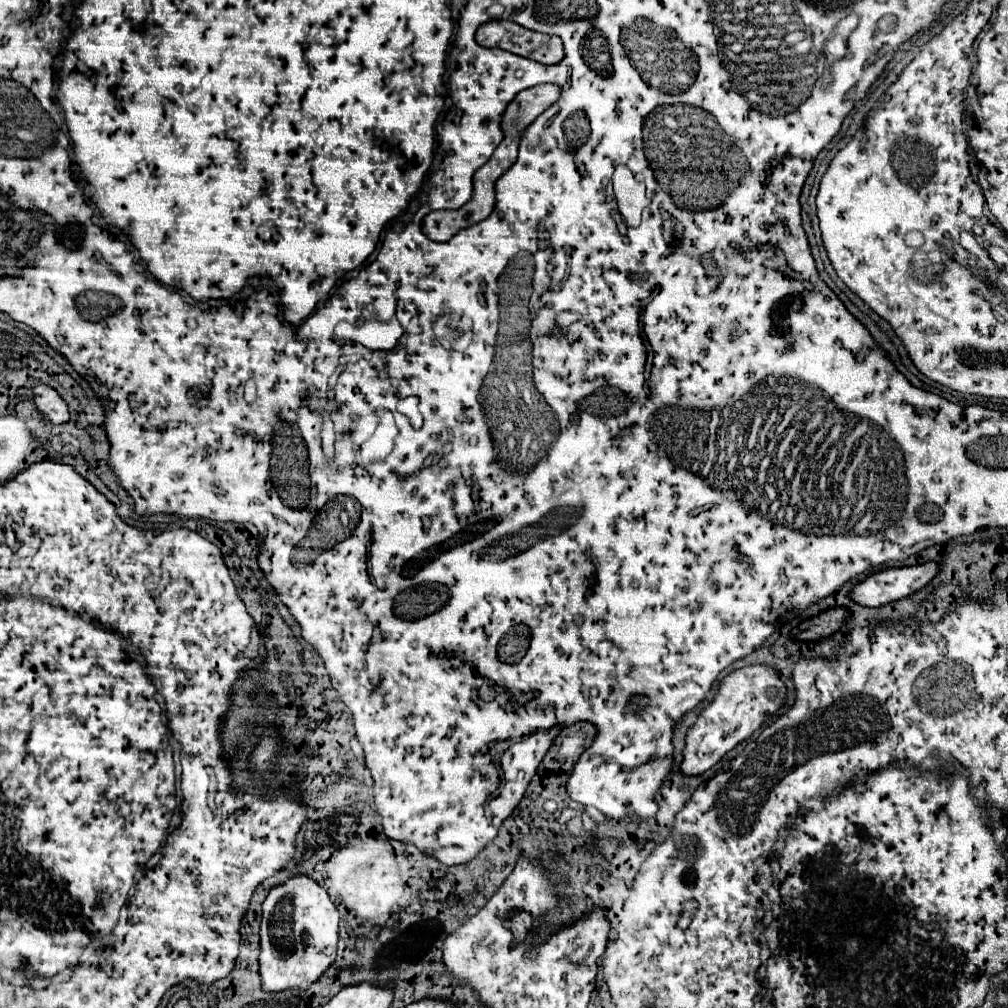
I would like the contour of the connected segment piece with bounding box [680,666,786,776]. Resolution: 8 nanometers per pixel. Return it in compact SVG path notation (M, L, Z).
M746 666L728 674L714 696L714 700L700 712L694 726L686 732L684 762L680 772L684 776L700 776L710 770L726 752L750 738L762 722L772 716L786 700L786 688L778 672L770 666Z

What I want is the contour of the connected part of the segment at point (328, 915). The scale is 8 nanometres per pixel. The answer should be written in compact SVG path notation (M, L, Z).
M292 876L286 884L272 888L262 904L260 924L260 980L262 990L282 992L290 988L308 990L334 962L340 914L326 890L308 876Z

